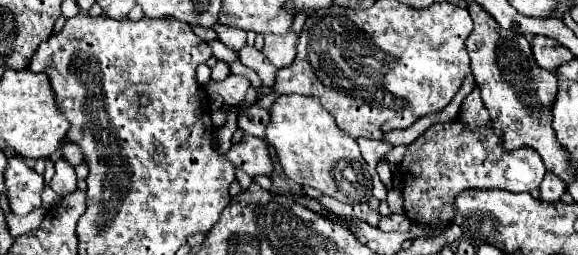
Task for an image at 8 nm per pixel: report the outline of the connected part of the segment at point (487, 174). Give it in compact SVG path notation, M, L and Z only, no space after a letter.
M448 121L432 125L408 145L398 177L402 179L402 197L408 219L442 227L452 221L452 199L462 187L522 193L538 189L544 175L544 163L536 151L528 151L528 147L520 151L500 151L500 131L492 127L470 129L460 121Z

